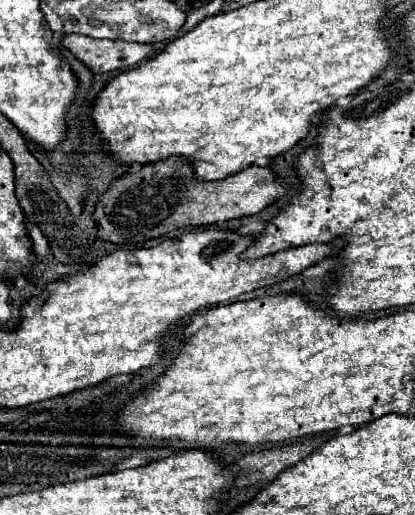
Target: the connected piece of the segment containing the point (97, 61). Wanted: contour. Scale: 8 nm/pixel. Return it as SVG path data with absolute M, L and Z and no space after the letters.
M62 34L60 42L94 74L132 68L152 54L150 44L136 44L124 40L96 40L82 34Z

